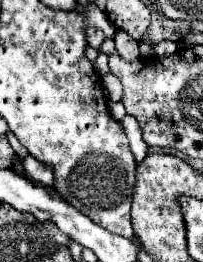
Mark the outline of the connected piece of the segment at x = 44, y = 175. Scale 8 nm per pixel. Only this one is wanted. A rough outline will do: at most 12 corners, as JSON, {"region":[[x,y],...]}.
{"region":[[32,155],[24,157],[24,175],[30,181],[52,187],[52,169]]}

